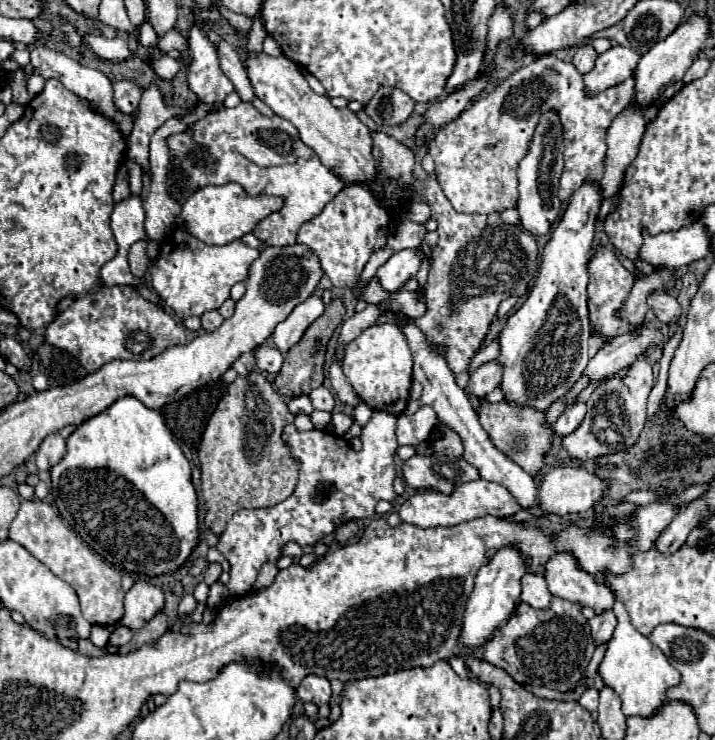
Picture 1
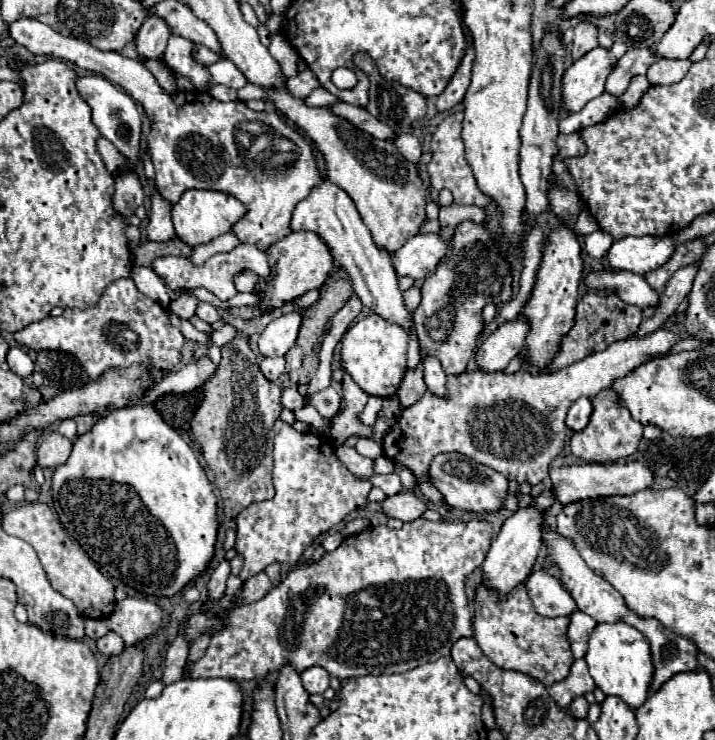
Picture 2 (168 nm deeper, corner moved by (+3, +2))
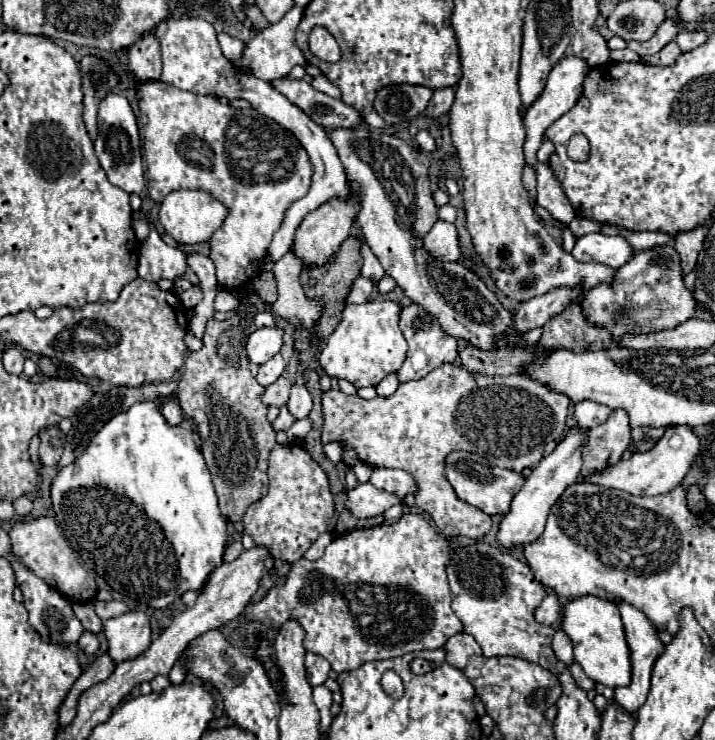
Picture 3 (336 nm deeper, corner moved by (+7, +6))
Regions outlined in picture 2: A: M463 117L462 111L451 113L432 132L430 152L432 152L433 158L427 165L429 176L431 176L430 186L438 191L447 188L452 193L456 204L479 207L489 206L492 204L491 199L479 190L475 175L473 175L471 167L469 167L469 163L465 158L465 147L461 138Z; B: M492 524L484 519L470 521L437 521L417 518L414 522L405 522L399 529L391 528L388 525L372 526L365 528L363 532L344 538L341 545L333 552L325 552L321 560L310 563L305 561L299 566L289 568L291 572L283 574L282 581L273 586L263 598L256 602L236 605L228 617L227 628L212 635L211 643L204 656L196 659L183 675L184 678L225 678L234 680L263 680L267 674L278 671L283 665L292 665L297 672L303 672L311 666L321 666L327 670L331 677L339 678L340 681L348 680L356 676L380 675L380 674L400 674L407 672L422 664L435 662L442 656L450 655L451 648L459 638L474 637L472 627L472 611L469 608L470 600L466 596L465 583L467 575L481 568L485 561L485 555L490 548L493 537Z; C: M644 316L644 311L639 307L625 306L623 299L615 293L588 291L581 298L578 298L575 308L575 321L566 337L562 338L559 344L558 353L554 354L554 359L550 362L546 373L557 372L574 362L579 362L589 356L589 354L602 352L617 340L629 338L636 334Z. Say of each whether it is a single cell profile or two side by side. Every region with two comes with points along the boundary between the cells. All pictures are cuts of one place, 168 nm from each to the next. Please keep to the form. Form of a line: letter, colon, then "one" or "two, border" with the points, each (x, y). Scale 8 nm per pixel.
A: one
B: one
C: one

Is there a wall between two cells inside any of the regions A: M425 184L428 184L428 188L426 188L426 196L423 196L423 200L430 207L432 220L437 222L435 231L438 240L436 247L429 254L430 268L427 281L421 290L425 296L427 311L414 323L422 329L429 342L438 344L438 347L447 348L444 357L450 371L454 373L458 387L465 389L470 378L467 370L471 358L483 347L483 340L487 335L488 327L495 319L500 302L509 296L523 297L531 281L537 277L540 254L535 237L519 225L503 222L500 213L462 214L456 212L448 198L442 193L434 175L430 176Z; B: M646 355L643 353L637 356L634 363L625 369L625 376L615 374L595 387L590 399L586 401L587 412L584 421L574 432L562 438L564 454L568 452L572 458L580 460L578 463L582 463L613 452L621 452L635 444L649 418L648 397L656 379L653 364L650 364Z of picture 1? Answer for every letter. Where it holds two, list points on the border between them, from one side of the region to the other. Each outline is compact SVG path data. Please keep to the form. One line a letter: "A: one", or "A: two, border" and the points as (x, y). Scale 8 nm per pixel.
A: one
B: one

